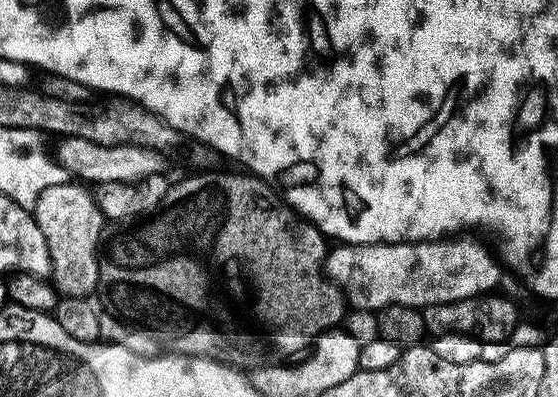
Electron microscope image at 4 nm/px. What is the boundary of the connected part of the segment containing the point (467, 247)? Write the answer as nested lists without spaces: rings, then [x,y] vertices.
[[[454,235],[449,239],[432,241],[400,241],[380,245],[351,245],[338,243],[329,250],[324,266],[330,280],[336,282],[355,309],[381,311],[388,305],[443,305],[469,297],[481,297],[497,290],[502,281],[502,269],[498,261],[478,241],[466,235]]]

